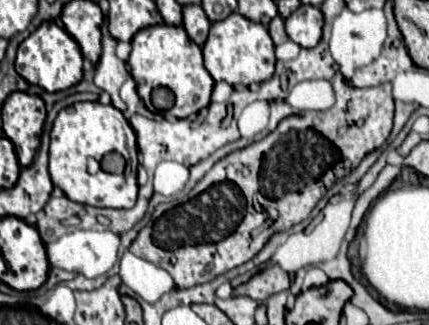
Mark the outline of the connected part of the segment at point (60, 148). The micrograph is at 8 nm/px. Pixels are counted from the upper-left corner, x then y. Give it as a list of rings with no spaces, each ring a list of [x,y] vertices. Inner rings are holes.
[[[75,102],[67,108],[63,108],[51,128],[51,146],[49,146],[49,174],[55,186],[59,186],[65,196],[73,202],[99,206],[99,208],[133,208],[137,200],[137,138],[131,128],[131,124],[125,120],[125,116],[115,106],[103,106],[101,102]],[[109,150],[117,150],[125,156],[129,166],[125,168],[125,174],[89,174],[87,172],[87,158],[101,158],[101,154],[107,154]]]

